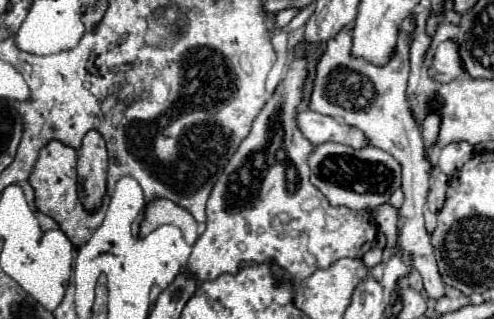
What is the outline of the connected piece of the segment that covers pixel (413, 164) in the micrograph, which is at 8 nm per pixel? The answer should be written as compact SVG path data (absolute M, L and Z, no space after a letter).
M343 29L335 39L329 39L327 49L317 63L317 77L315 77L315 87L311 93L309 107L317 113L331 115L339 121L359 127L371 139L371 145L387 151L399 161L401 173L403 173L401 189L405 195L403 207L399 209L401 257L407 267L413 267L421 273L427 297L437 301L445 295L445 283L441 279L441 273L435 261L431 235L425 231L425 223L423 223L423 205L429 193L431 161L427 159L427 153L423 151L421 127L415 121L407 95L405 95L407 75L410 71L410 44L411 32L401 31L393 59L385 67L375 67L351 55L351 33L349 29Z

